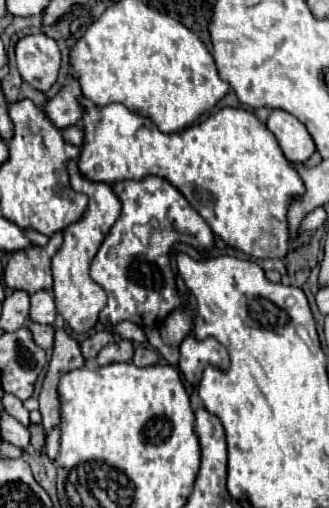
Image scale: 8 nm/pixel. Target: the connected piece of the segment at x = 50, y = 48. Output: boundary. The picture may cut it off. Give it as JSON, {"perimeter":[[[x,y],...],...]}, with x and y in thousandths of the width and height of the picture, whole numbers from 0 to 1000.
{"perimeter":[[[134,65],[85,69],[49,89],[49,128],[79,163],[116,179],[146,179],[182,140],[182,96],[176,85]]]}

